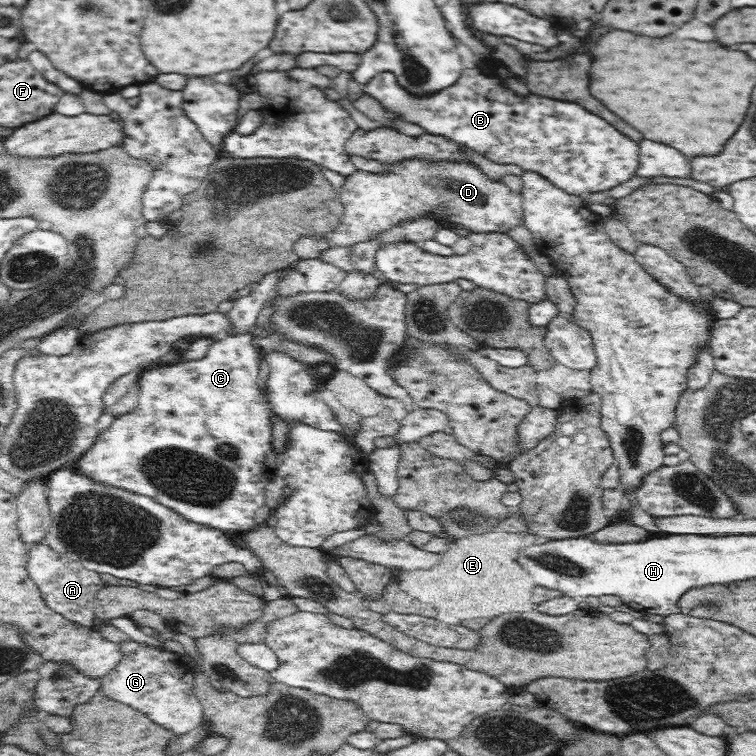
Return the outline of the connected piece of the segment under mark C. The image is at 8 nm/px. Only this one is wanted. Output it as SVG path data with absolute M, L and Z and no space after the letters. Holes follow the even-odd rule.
M249 333L228 336L219 341L212 341L207 348L207 353L204 358L200 360L185 360L172 367L159 367L158 369L151 369L148 372L144 372L144 375L140 376L138 382L139 397L137 398L137 405L126 414L115 417L110 428L99 434L95 440L95 443L85 450L81 455L70 465L65 468L73 470L76 474L81 474L89 480L93 480L96 484L101 486L108 486L110 488L116 488L131 492L138 496L145 496L156 504L165 506L168 510L175 512L178 516L181 516L184 520L192 522L194 524L200 524L201 526L207 526L220 531L234 530L236 532L246 531L254 528L254 526L264 522L269 514L273 512L273 509L268 507L265 503L265 496L262 492L263 486L274 476L274 456L275 452L272 451L270 445L271 429L270 416L278 414L282 420L286 422L292 419L300 419L306 421L311 425L316 425L318 428L332 429L339 432L339 426L337 422L334 422L330 409L317 398L313 397L313 390L316 386L316 380L313 380L312 375L308 373L307 367L300 363L296 363L296 360L290 359L288 356L272 355L269 357L271 363L270 376L266 382L266 386L261 389L258 386L258 373L260 372L260 358L259 355L251 345L252 335ZM260 392L264 392L268 398L264 398L266 404L274 406L270 410L264 408L262 404L262 398L260 398Z

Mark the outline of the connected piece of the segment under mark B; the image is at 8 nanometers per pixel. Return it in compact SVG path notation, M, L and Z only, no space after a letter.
M476 68L463 69L454 86L424 99L424 102L406 95L404 90L396 85L395 74L390 70L379 72L363 87L363 90L370 92L369 95L376 98L386 111L401 114L404 120L420 125L428 134L447 138L458 146L469 147L494 164L514 164L522 172L529 174L533 172L572 196L604 195L608 190L638 175L641 144L636 140L622 134L600 116L580 108L578 104L568 104L529 92L526 94L515 92L496 74L488 76L486 72Z

